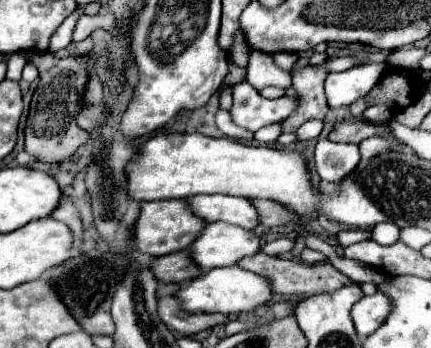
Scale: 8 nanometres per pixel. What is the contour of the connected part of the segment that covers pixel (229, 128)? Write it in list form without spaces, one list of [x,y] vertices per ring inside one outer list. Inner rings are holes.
[[[218,109],[216,113],[216,125],[222,133],[226,133],[228,137],[236,137],[236,139],[252,139],[252,133],[244,131],[244,129],[238,129],[232,121],[230,121],[230,113],[224,111],[224,109]]]

